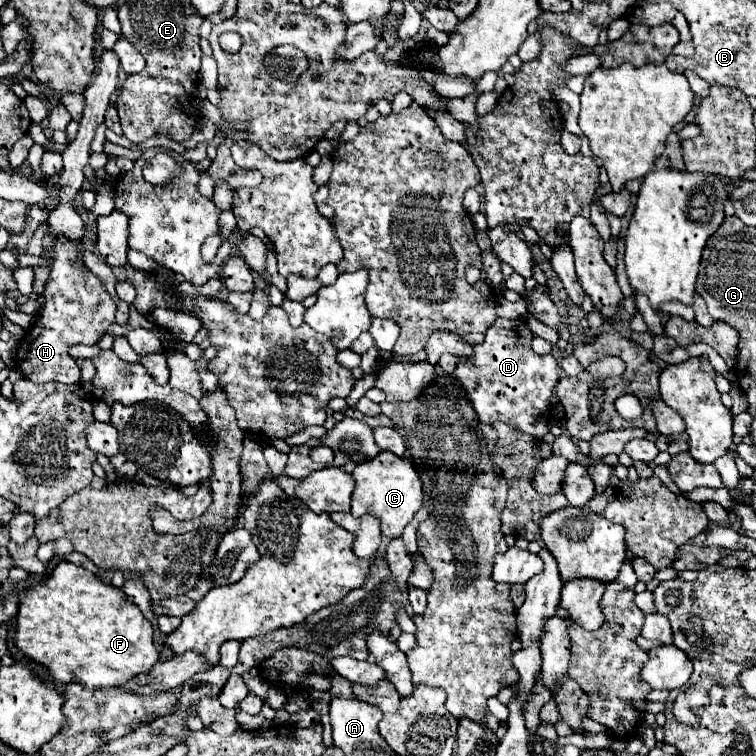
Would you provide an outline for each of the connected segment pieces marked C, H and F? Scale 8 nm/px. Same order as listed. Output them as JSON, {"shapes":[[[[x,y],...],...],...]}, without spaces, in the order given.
{"shapes":[[[[380,452],[374,460],[362,462],[352,470],[354,492],[352,492],[352,514],[358,518],[362,514],[374,514],[382,522],[382,534],[398,538],[404,526],[414,518],[414,514],[422,508],[424,494],[416,468],[408,458],[400,458],[392,452]]],[[[58,244],[52,274],[44,290],[42,310],[36,314],[32,326],[26,330],[26,336],[18,344],[14,364],[22,372],[22,376],[34,384],[78,384],[80,368],[74,360],[70,360],[68,348],[78,342],[96,344],[106,334],[108,326],[114,324],[114,318],[116,304],[106,292],[104,284],[76,260],[76,252],[70,244]]],[[[60,562],[46,582],[32,584],[30,590],[20,594],[14,644],[32,662],[42,664],[50,672],[52,682],[66,684],[76,680],[86,688],[122,686],[122,682],[134,674],[148,672],[160,658],[152,642],[152,624],[144,618],[138,606],[130,604],[120,588],[70,562]]]]}

